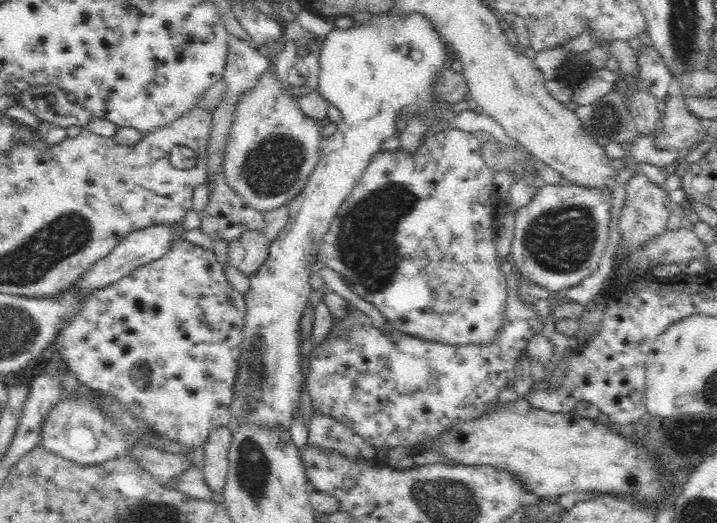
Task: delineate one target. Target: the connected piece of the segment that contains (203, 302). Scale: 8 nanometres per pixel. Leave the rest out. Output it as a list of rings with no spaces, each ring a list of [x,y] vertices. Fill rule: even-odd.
[[[174,239],[170,248],[157,260],[138,268],[130,276],[118,280],[116,284],[96,292],[90,296],[84,304],[84,310],[74,318],[72,326],[64,330],[58,338],[55,347],[64,353],[64,359],[72,375],[94,390],[110,391],[118,395],[122,401],[130,404],[141,416],[148,419],[148,423],[158,429],[164,435],[176,437],[182,443],[192,448],[194,445],[205,443],[208,440],[209,432],[221,424],[230,424],[227,402],[231,393],[234,373],[235,356],[237,355],[238,342],[245,317],[245,297],[232,288],[226,281],[224,265],[219,262],[218,256],[212,250],[204,249],[199,245],[186,241],[186,239]]]

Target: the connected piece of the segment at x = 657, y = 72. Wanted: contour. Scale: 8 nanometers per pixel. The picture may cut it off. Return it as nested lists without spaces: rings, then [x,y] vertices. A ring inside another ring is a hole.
[[[654,46],[644,47],[640,52],[635,52],[635,55],[638,56],[640,63],[642,85],[658,98],[666,98],[674,76],[668,68],[664,55]]]

